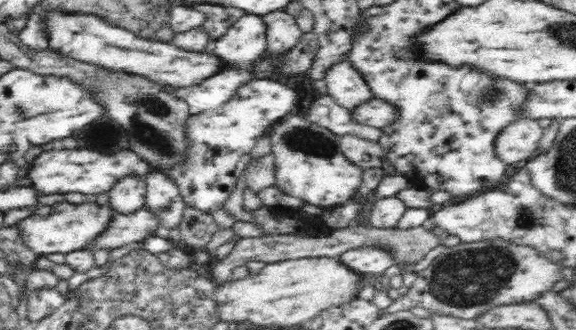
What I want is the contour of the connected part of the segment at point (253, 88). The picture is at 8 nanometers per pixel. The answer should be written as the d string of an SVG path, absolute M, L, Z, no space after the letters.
M254 79L246 87L240 87L236 97L226 107L214 113L194 115L187 130L188 139L191 139L190 157L184 165L164 171L176 180L185 205L205 212L224 208L236 180L252 161L250 150L256 141L292 111L300 111L301 108L296 106L298 101L300 95L294 87L282 81Z

